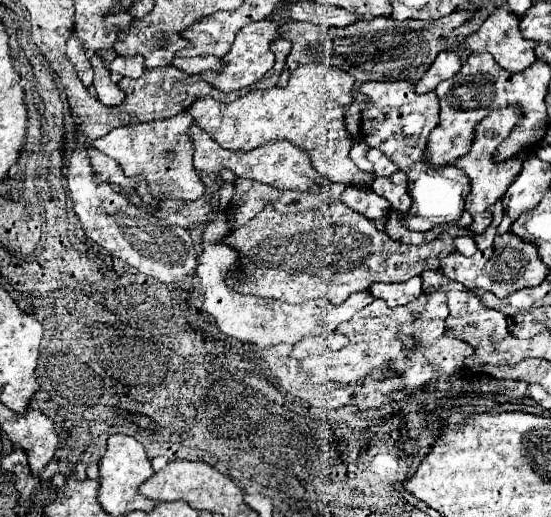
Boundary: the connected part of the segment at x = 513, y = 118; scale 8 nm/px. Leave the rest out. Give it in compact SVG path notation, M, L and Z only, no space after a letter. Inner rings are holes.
M503 107L503 109L495 109L491 111L477 127L477 135L475 135L475 141L473 141L473 147L469 151L469 155L461 157L459 161L455 161L457 167L461 167L467 177L471 179L471 191L467 195L467 201L465 201L465 207L467 211L471 211L473 215L475 213L481 213L483 209L489 209L495 201L499 201L507 187L515 181L515 177L521 173L523 169L523 163L527 161L527 157L531 157L531 149L523 149L519 151L517 155L505 159L505 161L495 161L495 149L501 145L501 141L505 141L509 135L511 135L511 129L519 123L519 117L521 113L511 113L511 107Z

